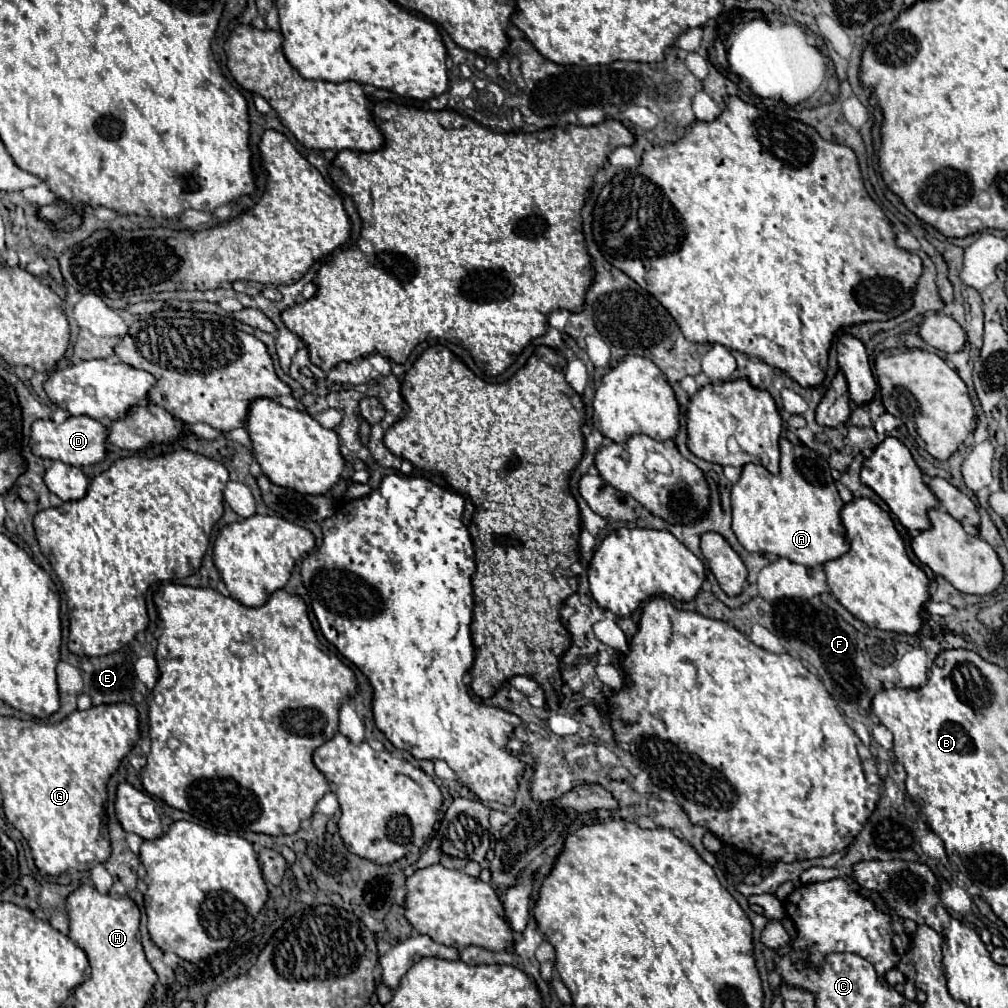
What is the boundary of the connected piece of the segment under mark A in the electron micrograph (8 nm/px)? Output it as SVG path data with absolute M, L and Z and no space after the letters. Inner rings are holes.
M781 438L781 472L773 476L763 466L747 464L743 466L739 482L731 492L733 506L733 532L745 550L765 554L765 556L781 556L791 562L797 562L805 568L823 566L829 560L837 560L849 552L847 532L841 524L841 508L843 500L839 498L837 484L831 478L831 466L823 456L809 450L807 446L797 446L785 438Z

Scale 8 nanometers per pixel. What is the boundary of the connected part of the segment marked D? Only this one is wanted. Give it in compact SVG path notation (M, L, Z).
M73 416L63 424L55 424L53 420L37 420L31 428L31 450L41 458L61 460L71 466L91 466L105 460L107 434L107 426L89 416Z

